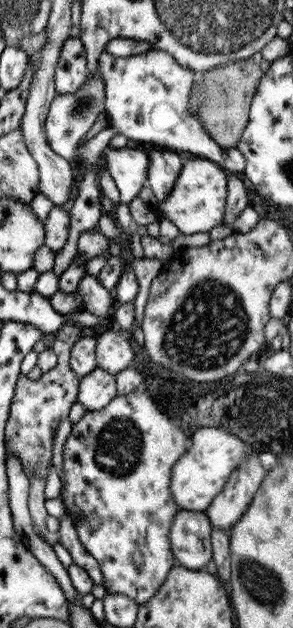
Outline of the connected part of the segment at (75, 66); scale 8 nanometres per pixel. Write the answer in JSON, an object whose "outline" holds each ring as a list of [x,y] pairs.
{"outline":[[[68,37],[61,46],[53,70],[53,84],[59,93],[74,93],[86,79],[86,59],[83,46],[77,37]]]}

